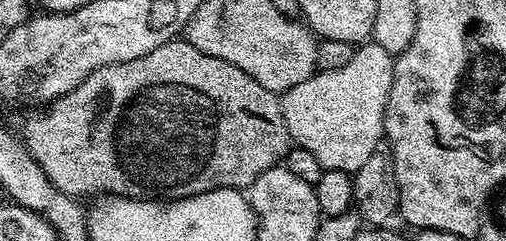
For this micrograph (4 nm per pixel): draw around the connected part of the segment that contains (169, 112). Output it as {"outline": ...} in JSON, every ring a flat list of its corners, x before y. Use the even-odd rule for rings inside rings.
{"outline":[[172,40,161,44,161,48,153,48,153,52,145,52,145,56,137,56,137,60,97,68,97,72,93,72,84,82,77,84,77,88,73,88,71,94,61,96,55,102,50,103,40,114,43,115,33,119,24,128,21,140,26,144,33,160,37,160,37,164,45,172,48,180,58,190,70,194,76,200,83,200,86,194,91,194,90,196,116,194,122,198,170,200,197,196,201,192,209,192,217,188,243,190,251,187,267,169,278,167,293,148,291,133,285,124,280,95,275,94,269,88,261,88,261,84,257,84,257,80,253,80,253,76,249,76,245,72,241,72,241,68,229,64,229,60,209,56,198,50,192,42,186,40]]}

